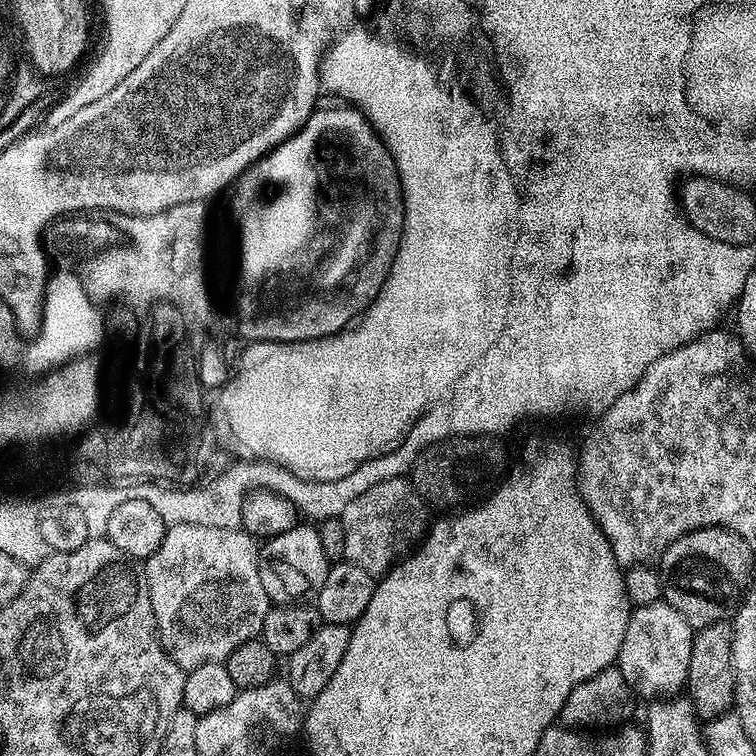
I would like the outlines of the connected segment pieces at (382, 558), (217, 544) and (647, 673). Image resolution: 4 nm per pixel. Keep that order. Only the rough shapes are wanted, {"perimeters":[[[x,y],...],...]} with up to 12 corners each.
{"perimeters":[[[407,479],[370,486],[338,517],[343,559],[383,576],[425,535]],[[173,524],[143,561],[179,668],[227,661],[270,601],[257,541]],[[663,599],[633,607],[618,657],[631,691],[688,682],[692,625]]]}

